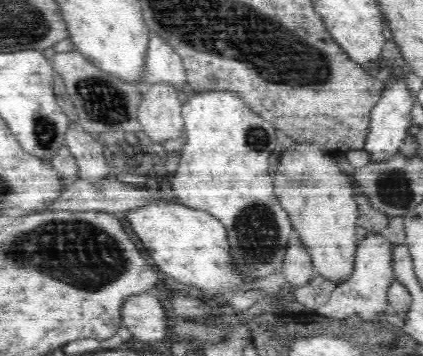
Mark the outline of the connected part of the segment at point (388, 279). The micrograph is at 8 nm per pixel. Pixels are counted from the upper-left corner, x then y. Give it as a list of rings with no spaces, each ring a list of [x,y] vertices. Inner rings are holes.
[[[367,232],[365,238],[358,242],[356,275],[345,288],[334,288],[330,299],[315,309],[323,316],[345,318],[358,314],[363,318],[373,318],[377,312],[388,312],[387,290],[394,280],[392,271],[392,245],[381,233]]]

